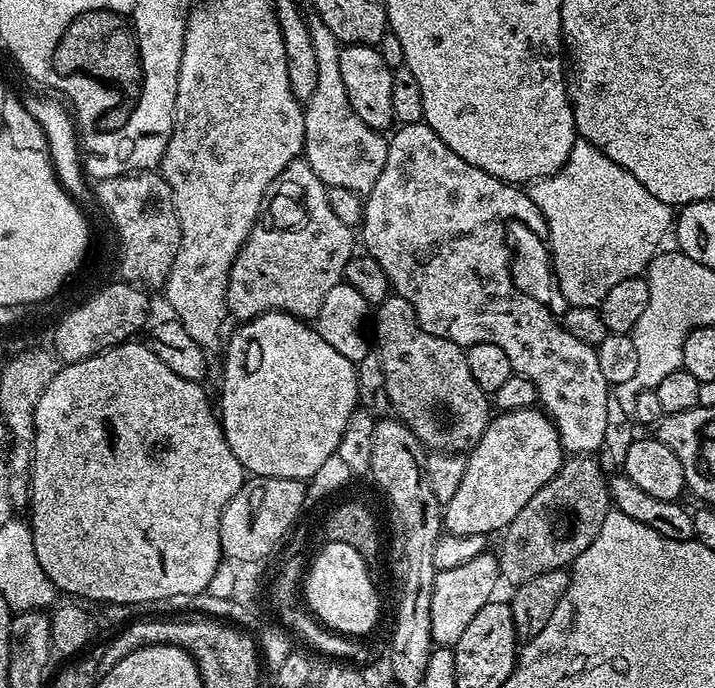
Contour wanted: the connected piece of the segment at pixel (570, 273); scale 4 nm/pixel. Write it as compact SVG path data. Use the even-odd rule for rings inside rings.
M577 137L574 146L571 148L570 158L567 159L567 162L563 165L560 172L556 173L555 176L549 177L549 185L554 185L558 188L564 189L562 194L552 194L547 195L547 202L545 203L543 214L545 217L546 228L548 235L548 248L550 251L550 258L554 260L554 272L558 280L558 286L566 298L565 303L571 307L576 308L593 308L599 307L604 296L608 294L608 290L614 287L616 284L626 280L628 278L634 278L638 275L641 275L648 267L649 262L653 259L657 252L659 251L660 246L658 244L663 240L666 230L671 227L671 224L674 220L674 212L671 208L671 205L664 204L658 198L654 197L654 194L651 194L629 171L624 167L618 166L617 163L613 162L609 156L605 155L604 152L598 151L596 147L593 146L590 141Z

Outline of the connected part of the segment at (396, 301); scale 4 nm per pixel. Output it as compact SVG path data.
M390 294L383 300L382 303L375 305L374 320L376 316L376 344L374 340L374 348L382 362L382 370L386 378L386 394L388 395L388 404L393 408L395 415L401 422L407 426L420 443L424 445L429 453L467 453L469 450L476 447L476 443L482 438L482 434L488 429L488 422L490 419L489 397L478 386L478 382L474 382L474 374L470 374L470 362L468 361L468 353L463 347L454 342L450 342L446 338L442 338L438 334L430 334L430 330L426 330L420 324L420 320L416 317L414 306L410 306L410 302L406 302L406 298Z

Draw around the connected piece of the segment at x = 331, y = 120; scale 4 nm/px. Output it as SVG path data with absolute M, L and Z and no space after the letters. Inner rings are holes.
M318 18L307 21L308 30L312 34L314 54L318 58L318 86L314 94L303 105L304 110L304 151L303 159L307 160L310 170L318 174L318 178L328 188L341 188L342 190L354 190L366 194L378 182L378 174L386 166L386 154L388 153L388 140L377 129L366 126L358 114L354 114L354 106L346 94L346 82L342 78L340 69L340 41L334 38L332 31L324 26Z

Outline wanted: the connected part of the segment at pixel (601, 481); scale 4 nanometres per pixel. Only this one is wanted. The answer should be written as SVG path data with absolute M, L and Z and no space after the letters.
M574 454L567 457L560 466L558 474L518 510L518 514L503 529L504 541L500 544L498 559L500 561L500 575L512 586L530 582L530 578L538 578L538 574L551 569L564 568L571 565L579 557L590 542L597 537L602 528L606 514L612 510L611 496L608 490L608 478L594 457L590 454Z

